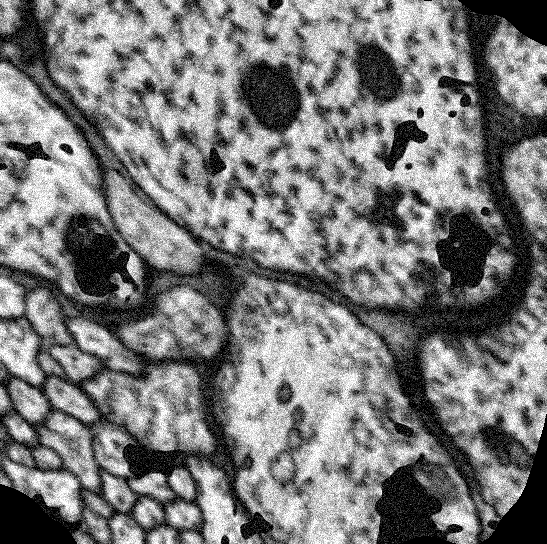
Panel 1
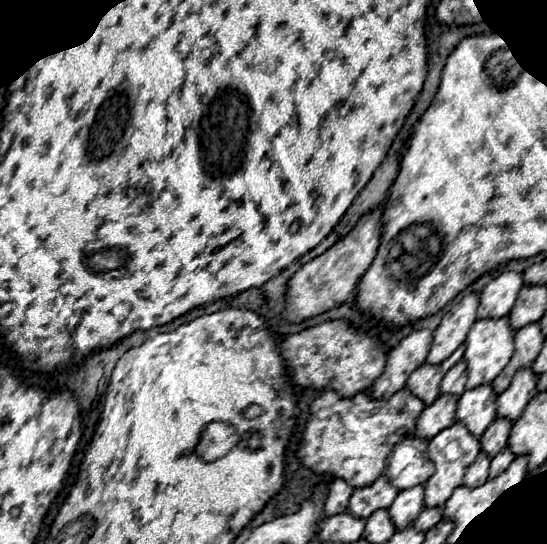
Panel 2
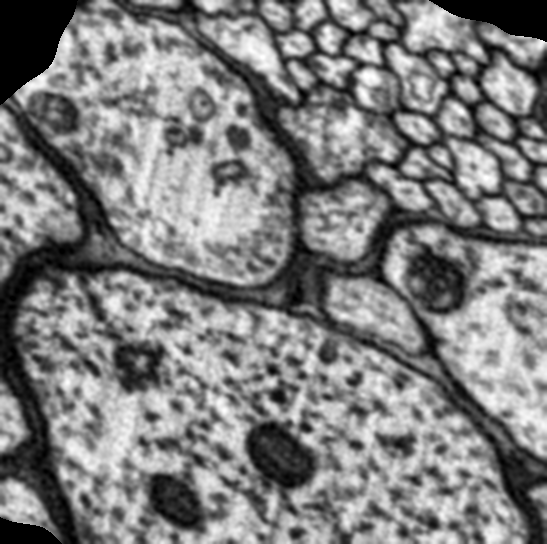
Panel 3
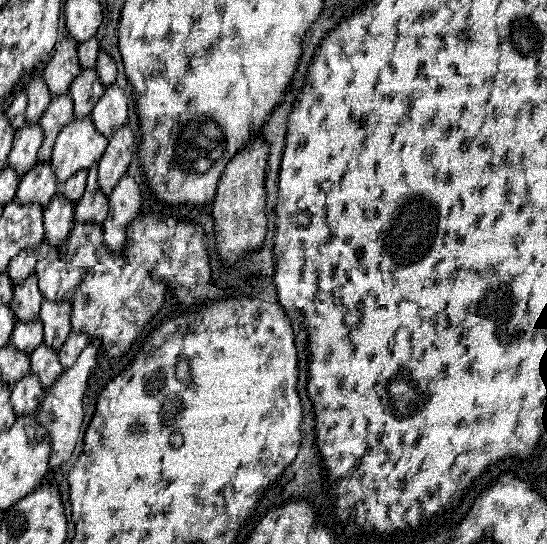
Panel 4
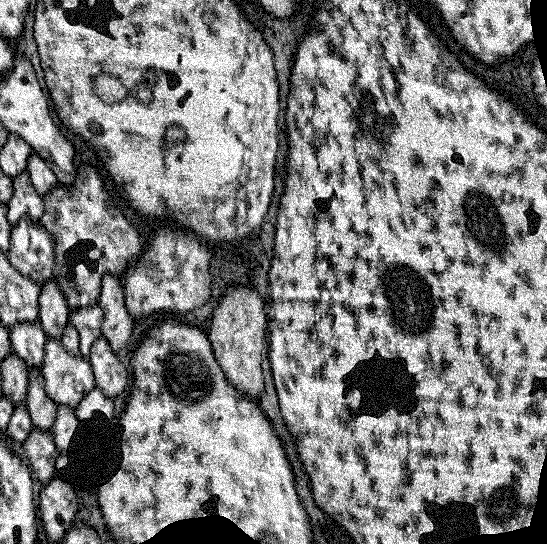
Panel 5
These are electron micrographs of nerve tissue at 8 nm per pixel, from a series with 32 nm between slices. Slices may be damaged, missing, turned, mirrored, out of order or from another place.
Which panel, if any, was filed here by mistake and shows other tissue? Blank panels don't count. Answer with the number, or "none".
none

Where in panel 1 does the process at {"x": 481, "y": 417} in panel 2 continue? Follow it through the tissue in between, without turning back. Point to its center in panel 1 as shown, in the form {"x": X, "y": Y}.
{"x": 31, "y": 404}

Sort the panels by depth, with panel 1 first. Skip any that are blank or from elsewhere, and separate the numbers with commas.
1, 5, 3, 4, 2

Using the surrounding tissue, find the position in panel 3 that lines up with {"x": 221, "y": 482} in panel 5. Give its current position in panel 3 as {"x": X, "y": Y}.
{"x": 542, "y": 360}

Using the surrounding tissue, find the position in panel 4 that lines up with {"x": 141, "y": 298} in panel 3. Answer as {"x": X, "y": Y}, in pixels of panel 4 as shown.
{"x": 338, "y": 418}

